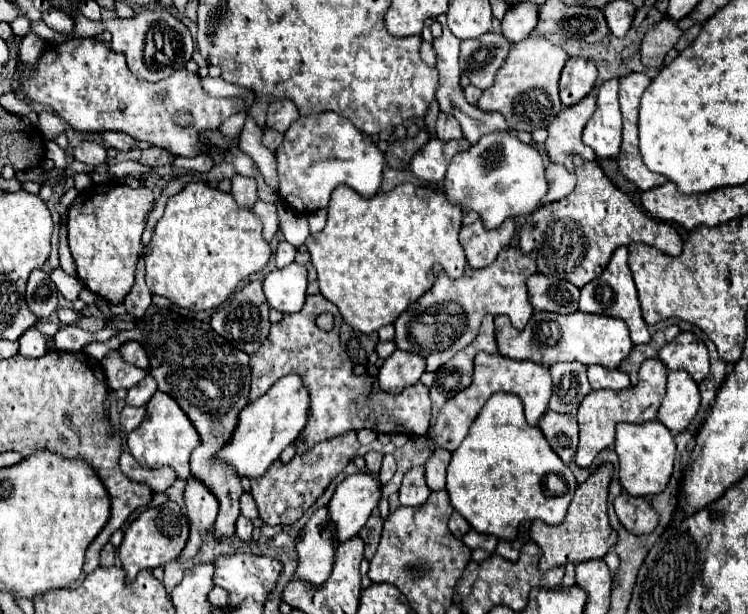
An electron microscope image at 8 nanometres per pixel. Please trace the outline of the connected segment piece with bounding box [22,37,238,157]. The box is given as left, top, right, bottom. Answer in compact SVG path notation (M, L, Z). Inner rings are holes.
M86 37L86 39L70 39L66 43L60 45L52 45L48 47L40 61L38 61L38 71L34 77L22 77L22 89L26 93L26 97L30 101L38 101L38 103L46 103L52 105L54 113L58 113L58 117L62 117L64 121L68 121L76 131L84 131L84 133L102 133L102 131L122 131L128 133L140 141L148 141L156 147L162 147L178 157L196 157L202 153L202 145L198 139L198 133L204 129L216 129L222 121L226 121L230 115L238 113L236 111L236 97L226 97L226 99L216 99L210 97L204 89L202 89L202 79L196 73L186 71L184 67L180 71L174 71L172 77L162 79L158 83L150 83L150 81L142 81L136 79L132 75L132 71L126 65L124 55L114 53L108 43L104 43L102 39L96 37ZM156 91L168 91L168 97L164 101L154 101L154 93ZM118 101L126 101L126 111L118 109ZM178 111L190 111L194 121L188 127L178 127L174 125L174 115Z

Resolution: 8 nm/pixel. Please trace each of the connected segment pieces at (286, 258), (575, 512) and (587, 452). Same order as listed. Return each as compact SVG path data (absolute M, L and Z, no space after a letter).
M280 241L278 249L276 249L276 267L286 267L294 261L296 249L288 243L288 241Z
M604 463L582 485L578 485L574 499L568 507L566 519L560 525L550 527L542 521L532 523L530 539L542 547L542 559L540 559L542 571L548 571L552 567L564 567L566 563L580 563L594 557L604 557L616 545L618 535L608 521L608 485L612 473L614 465Z
M646 359L638 373L638 385L630 389L600 389L592 391L578 407L578 425L580 425L580 443L576 451L576 465L590 467L594 457L614 443L616 423L646 423L656 419L658 407L666 395L666 375L668 369L660 359Z

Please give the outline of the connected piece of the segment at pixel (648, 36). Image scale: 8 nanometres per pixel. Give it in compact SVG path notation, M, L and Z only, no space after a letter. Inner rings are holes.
M662 19L644 33L640 45L640 59L646 67L662 67L666 53L676 45L682 31L670 21Z

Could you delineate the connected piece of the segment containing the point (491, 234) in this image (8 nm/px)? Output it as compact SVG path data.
M480 219L474 221L472 225L464 225L460 231L460 243L470 267L474 269L488 267L496 259L500 249L504 249L510 243L514 231L516 231L514 219L502 223L496 231L486 231Z

